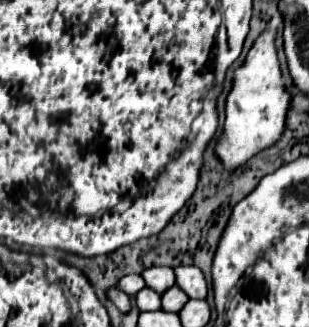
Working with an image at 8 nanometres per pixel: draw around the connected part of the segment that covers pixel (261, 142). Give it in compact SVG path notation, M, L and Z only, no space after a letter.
M263 31L247 53L245 63L233 71L231 91L225 101L225 125L215 143L215 155L227 173L233 173L233 169L245 165L259 151L275 145L285 131L285 119L291 109L291 93L287 91L281 75L275 37L277 31Z

